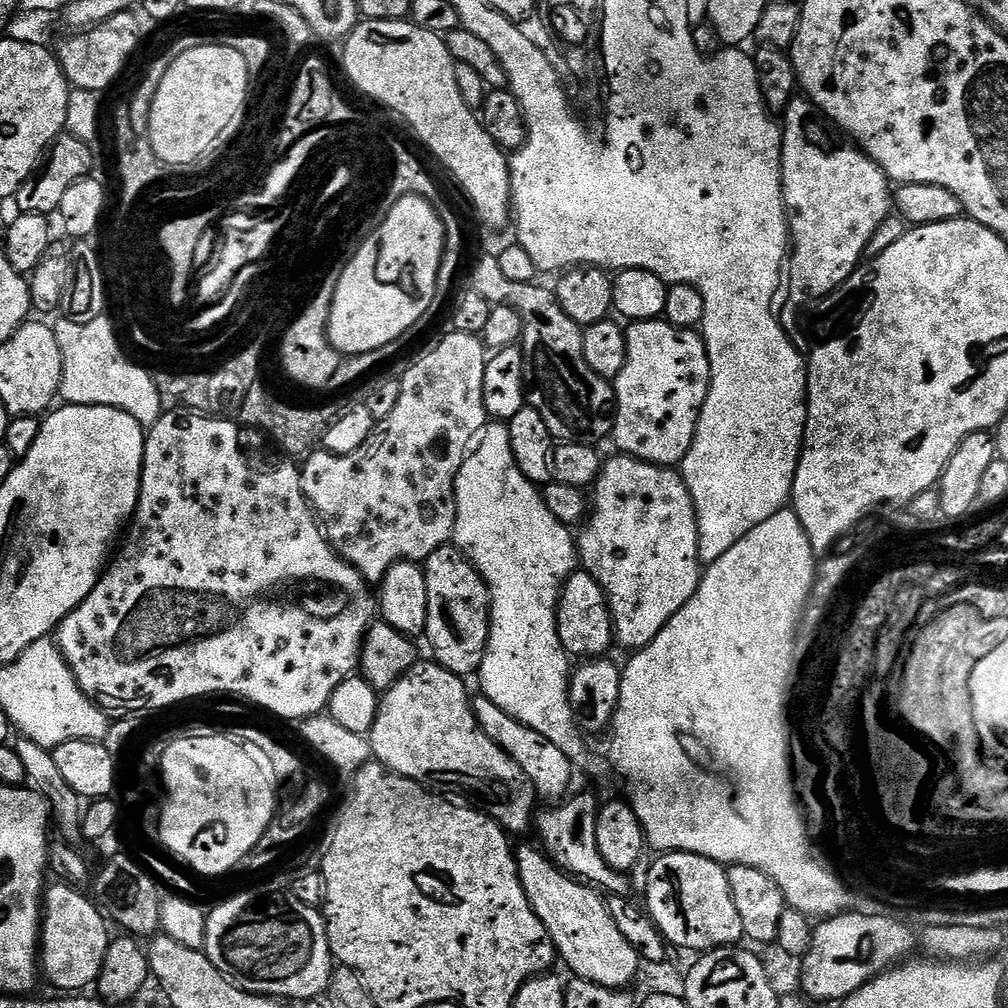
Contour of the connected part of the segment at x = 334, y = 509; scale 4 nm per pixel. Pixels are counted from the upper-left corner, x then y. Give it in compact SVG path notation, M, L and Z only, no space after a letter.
M455 330L449 333L402 372L402 394L398 394L393 412L376 421L370 438L354 454L335 456L332 452L316 450L302 464L304 497L315 512L324 537L372 586L379 585L396 564L422 562L452 540L456 525L456 479L464 457L490 420L482 398L484 341L480 336Z

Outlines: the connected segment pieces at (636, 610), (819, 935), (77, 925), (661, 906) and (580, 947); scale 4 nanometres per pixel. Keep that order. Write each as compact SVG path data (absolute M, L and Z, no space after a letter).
M609 455L605 459L604 469L590 489L590 511L579 529L581 532L578 532L578 560L583 571L589 572L594 578L594 582L598 582L598 586L602 586L604 597L608 600L608 609L612 615L615 643L628 648L627 650L639 650L645 648L650 642L654 642L654 638L658 638L658 634L664 629L666 622L670 622L670 618L674 618L674 614L678 614L678 610L682 610L682 606L686 606L686 602L690 602L690 598L694 598L694 594L700 589L702 561L698 550L698 522L696 521L694 502L690 498L690 490L684 485L683 475L679 471L662 468L658 464L648 464L646 461L636 460L632 456L615 455L612 457Z
M846 911L821 919L812 929L810 950L799 961L800 984L804 987L801 988L803 995L817 1002L823 1002L823 1000L843 1002L876 976L881 976L889 968L897 967L901 962L907 961L913 955L911 952L916 948L916 936L907 928L909 925L903 919L894 920L892 916Z
M53 882L47 885L42 901L42 923L40 926L40 950L38 964L42 969L42 976L49 980L56 988L61 988L64 994L80 994L91 989L100 978L102 962L106 958L109 921L105 913L91 899L87 900L83 891L76 891L71 885L63 882Z
M666 852L655 857L652 869L648 872L648 904L646 911L656 923L664 939L673 949L689 948L695 954L711 952L713 948L736 946L745 939L742 930L742 918L738 918L738 910L734 906L734 898L730 894L730 882L725 865L719 864L698 854L689 852Z
M539 847L536 848L519 849L516 865L526 898L546 926L559 959L568 963L573 977L607 988L627 989L636 971L642 968L642 961L634 946L622 938L622 930L614 926L605 897L595 887L561 870Z

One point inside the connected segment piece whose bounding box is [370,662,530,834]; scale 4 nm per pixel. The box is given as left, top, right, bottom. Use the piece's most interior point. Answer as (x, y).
(425, 730)

